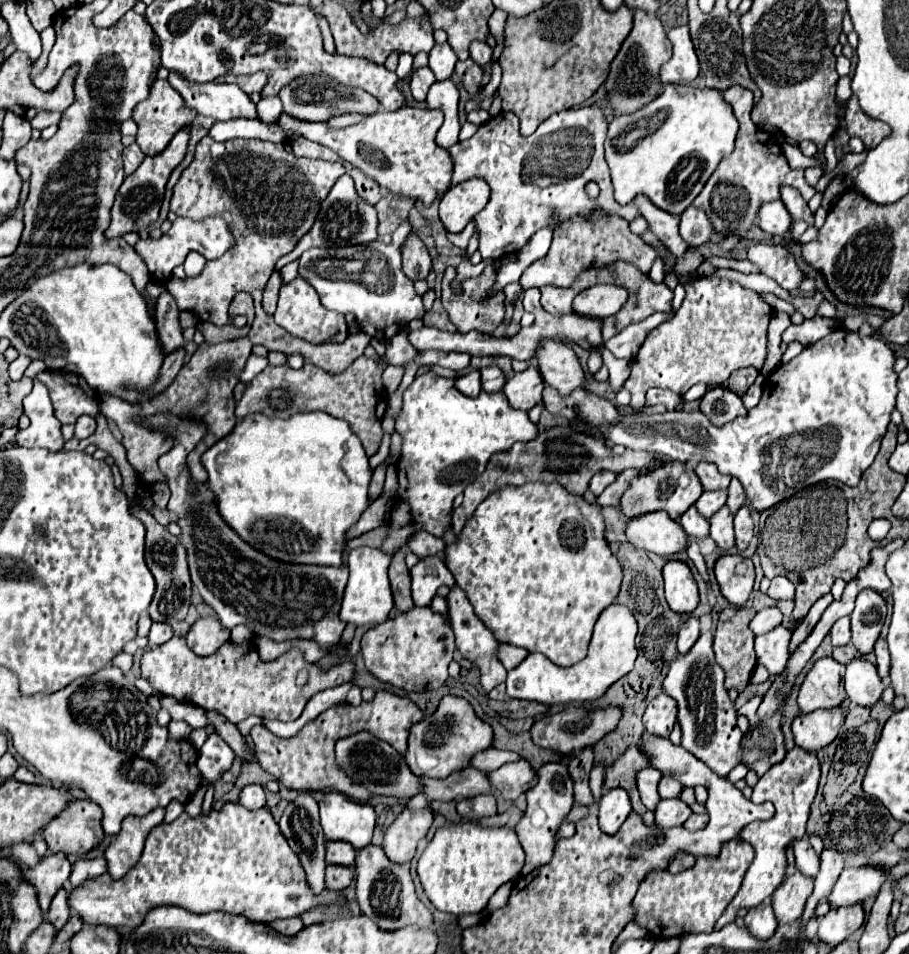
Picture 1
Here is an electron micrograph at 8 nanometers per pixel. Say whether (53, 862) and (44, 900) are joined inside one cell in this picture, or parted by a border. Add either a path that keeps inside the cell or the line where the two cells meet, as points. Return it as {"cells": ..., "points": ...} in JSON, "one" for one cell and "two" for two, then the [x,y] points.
{"cells":"one","points":[[48,881]]}

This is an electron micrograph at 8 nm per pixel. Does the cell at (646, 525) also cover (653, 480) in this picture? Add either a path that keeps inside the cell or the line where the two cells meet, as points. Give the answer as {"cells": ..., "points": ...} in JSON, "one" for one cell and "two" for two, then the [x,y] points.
{"cells":"two","points":[[627,520],[637,519],[639,516],[647,515],[651,512],[666,511],[666,513],[672,519],[674,519],[674,521],[679,521]]}

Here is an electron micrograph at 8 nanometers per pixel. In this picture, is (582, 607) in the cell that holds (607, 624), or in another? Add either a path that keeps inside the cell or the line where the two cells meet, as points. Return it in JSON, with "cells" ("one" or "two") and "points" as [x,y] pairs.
{"cells":"two","points":[[571,666],[586,658],[598,617],[600,617],[604,609],[607,609],[616,602]]}

